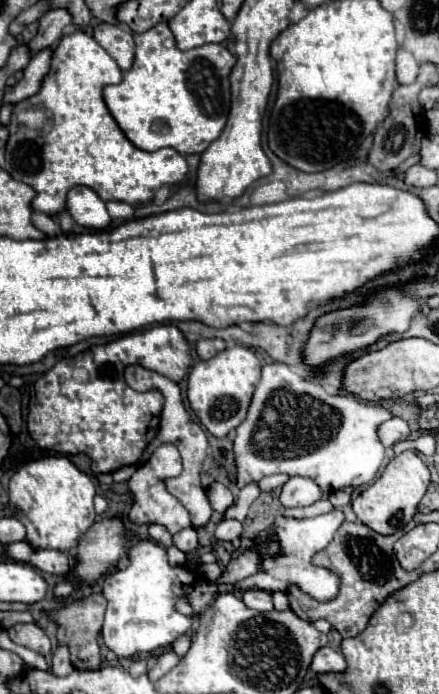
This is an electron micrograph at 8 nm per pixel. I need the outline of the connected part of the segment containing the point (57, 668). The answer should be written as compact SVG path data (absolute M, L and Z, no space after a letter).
M58 646L56 652L54 652L54 658L52 658L52 666L50 666L50 672L54 676L68 676L70 672L74 670L72 662L70 662L70 652L66 646Z

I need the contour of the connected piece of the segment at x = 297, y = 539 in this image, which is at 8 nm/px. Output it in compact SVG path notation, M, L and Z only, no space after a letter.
M340 510L316 516L316 518L306 518L306 520L292 520L292 518L278 518L278 536L280 536L280 554L274 556L274 562L268 562L268 558L262 560L260 570L240 582L236 582L236 586L240 590L250 590L250 588L258 588L258 590L266 590L266 592L278 592L278 590L286 590L290 584L300 586L306 594L314 596L316 600L330 600L334 598L334 594L338 592L338 578L334 574L328 574L328 570L324 568L316 568L312 564L312 556L322 550L324 546L328 546L328 542L332 540L334 532L342 526L344 522L344 514Z

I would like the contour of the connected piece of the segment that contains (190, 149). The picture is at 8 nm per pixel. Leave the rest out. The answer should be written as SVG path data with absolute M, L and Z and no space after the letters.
M158 22L154 28L142 34L134 34L134 44L136 44L134 66L128 72L124 72L120 84L104 88L104 100L110 114L124 130L128 140L142 150L152 152L152 150L172 146L180 154L202 154L210 146L210 142L214 142L220 136L226 124L228 110L230 110L228 76L232 66L236 64L236 58L222 44L204 44L188 52L178 50L174 34L168 28L168 22Z

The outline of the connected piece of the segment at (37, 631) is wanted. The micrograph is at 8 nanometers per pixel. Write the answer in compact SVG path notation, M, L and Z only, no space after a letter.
M16 624L8 630L12 642L26 646L38 654L50 654L50 640L42 628L36 624Z

